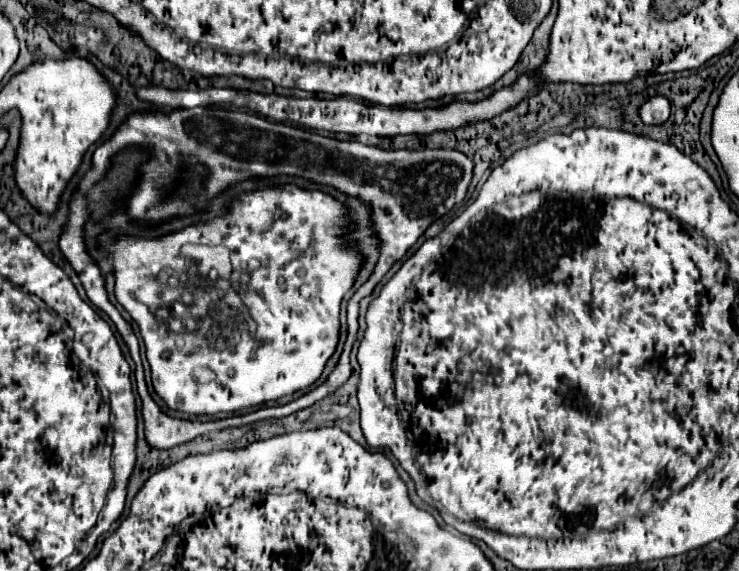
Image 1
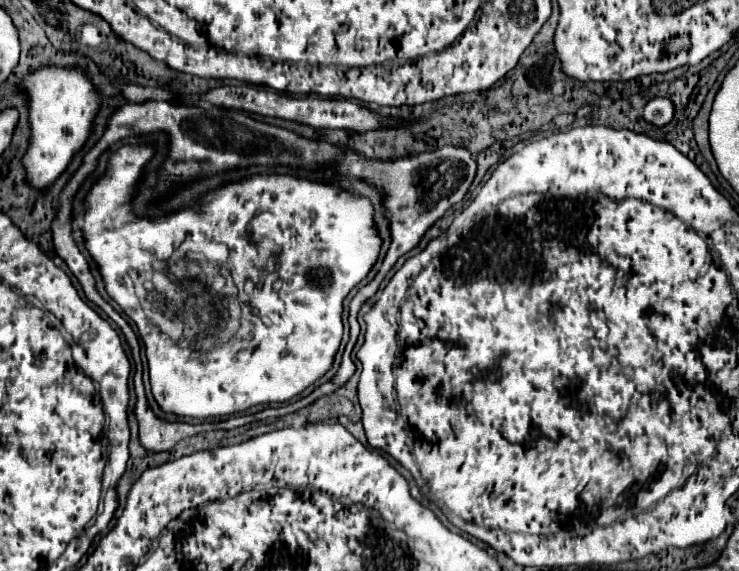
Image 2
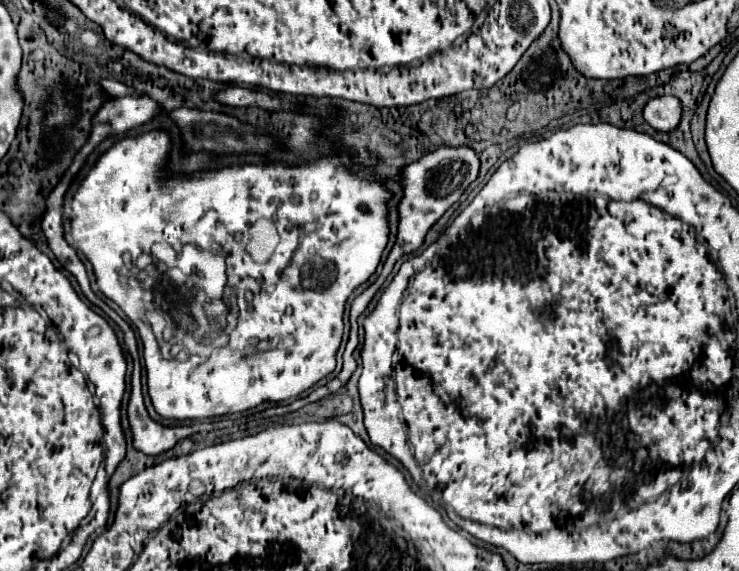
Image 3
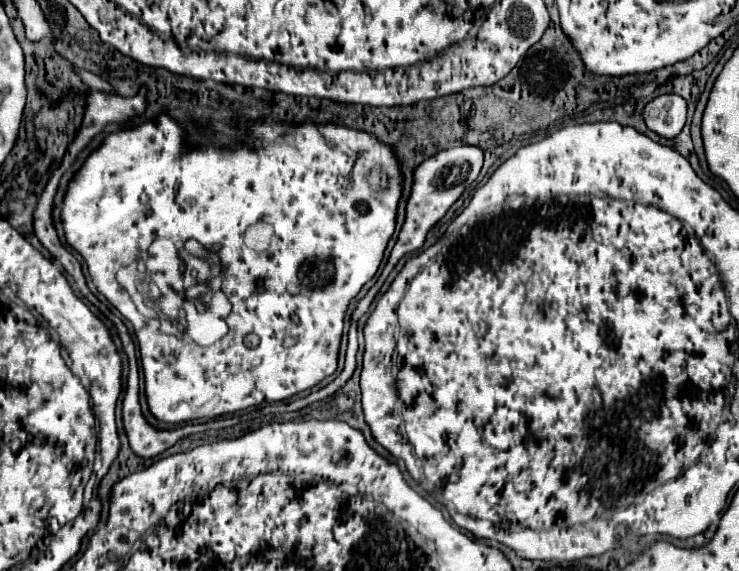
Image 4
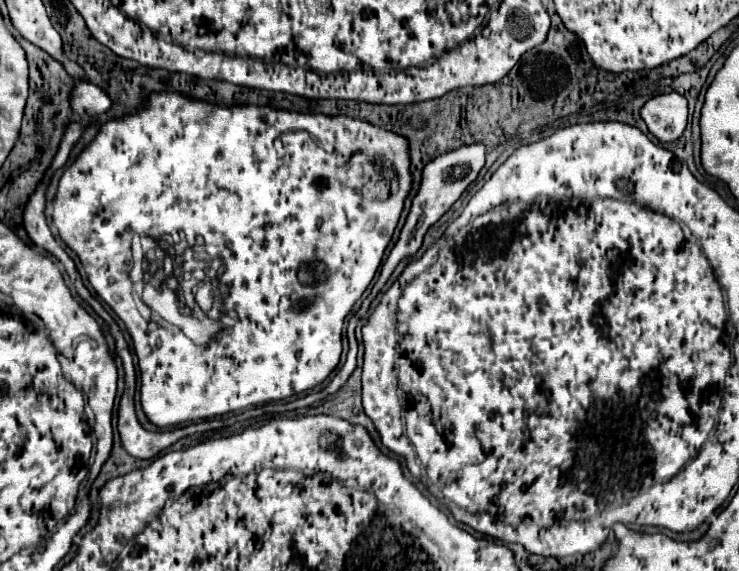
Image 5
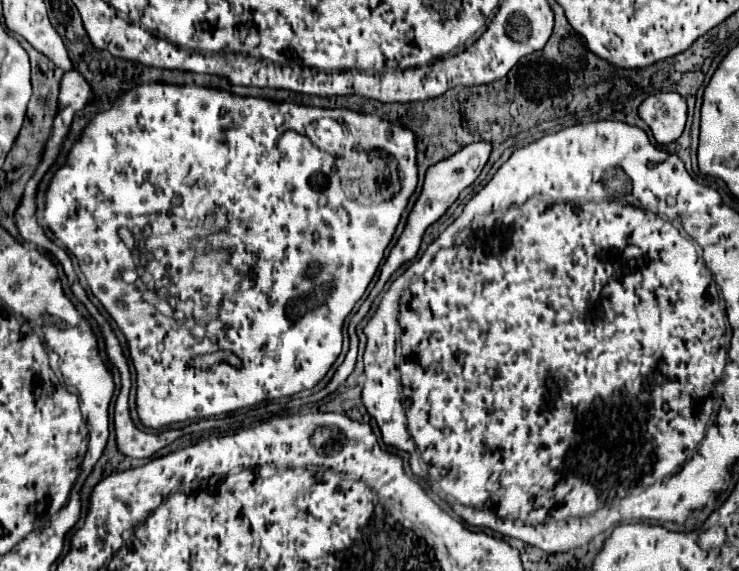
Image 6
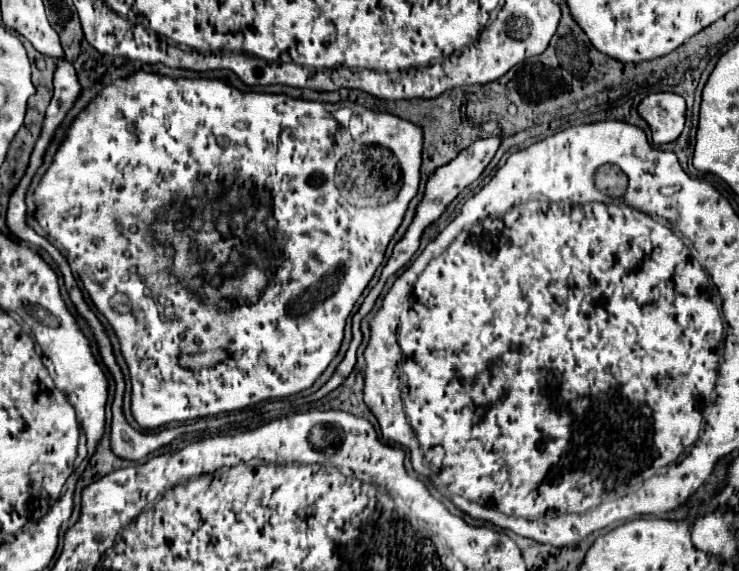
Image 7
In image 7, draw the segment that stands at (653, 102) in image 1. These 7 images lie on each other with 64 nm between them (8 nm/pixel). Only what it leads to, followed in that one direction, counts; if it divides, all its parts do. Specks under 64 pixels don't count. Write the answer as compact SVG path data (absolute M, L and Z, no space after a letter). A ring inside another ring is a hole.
M658 92L640 102L638 114L648 122L654 144L660 146L674 142L682 134L686 122L686 102L674 92Z

